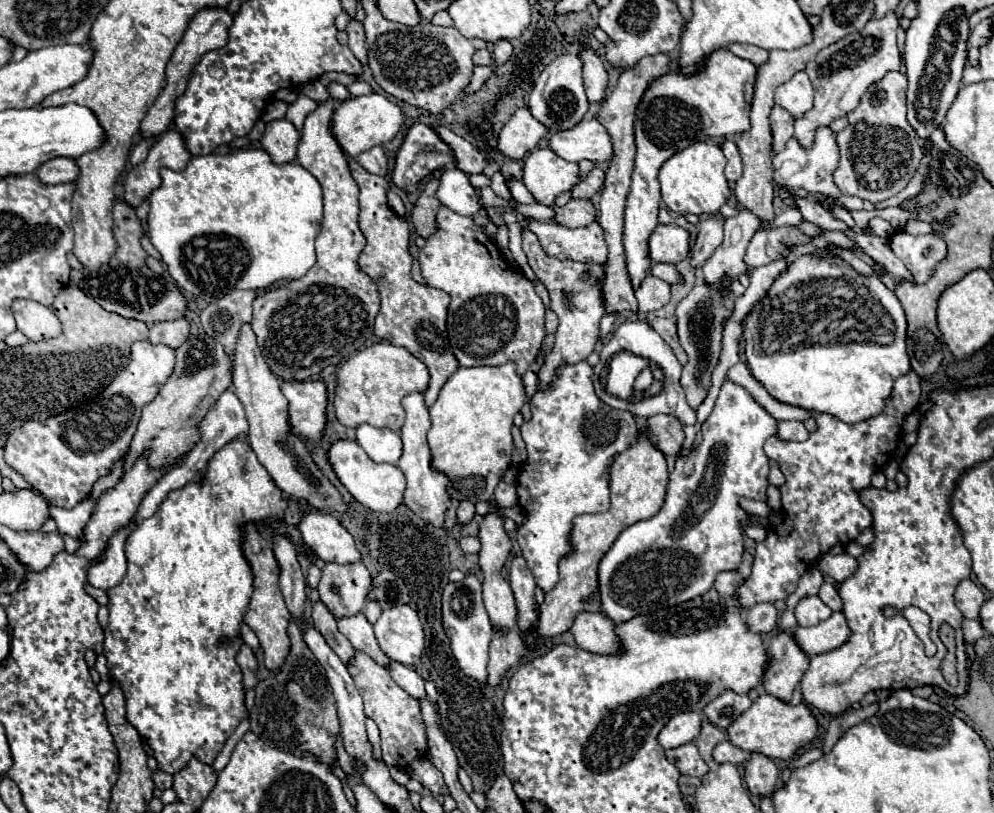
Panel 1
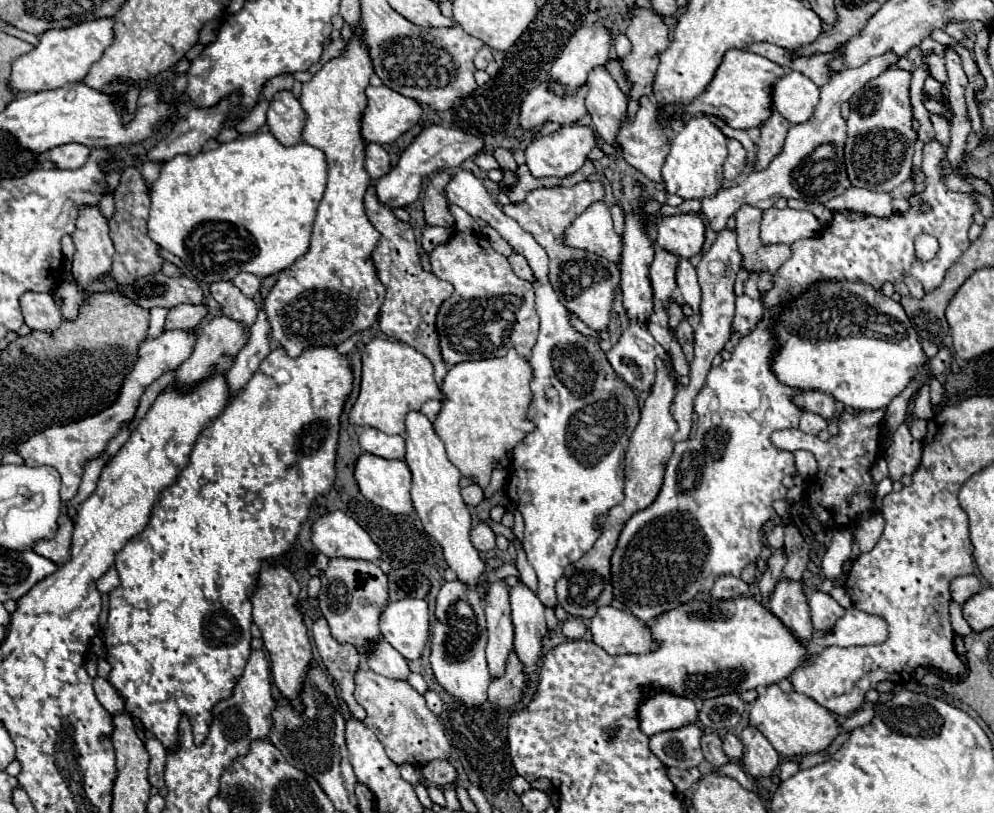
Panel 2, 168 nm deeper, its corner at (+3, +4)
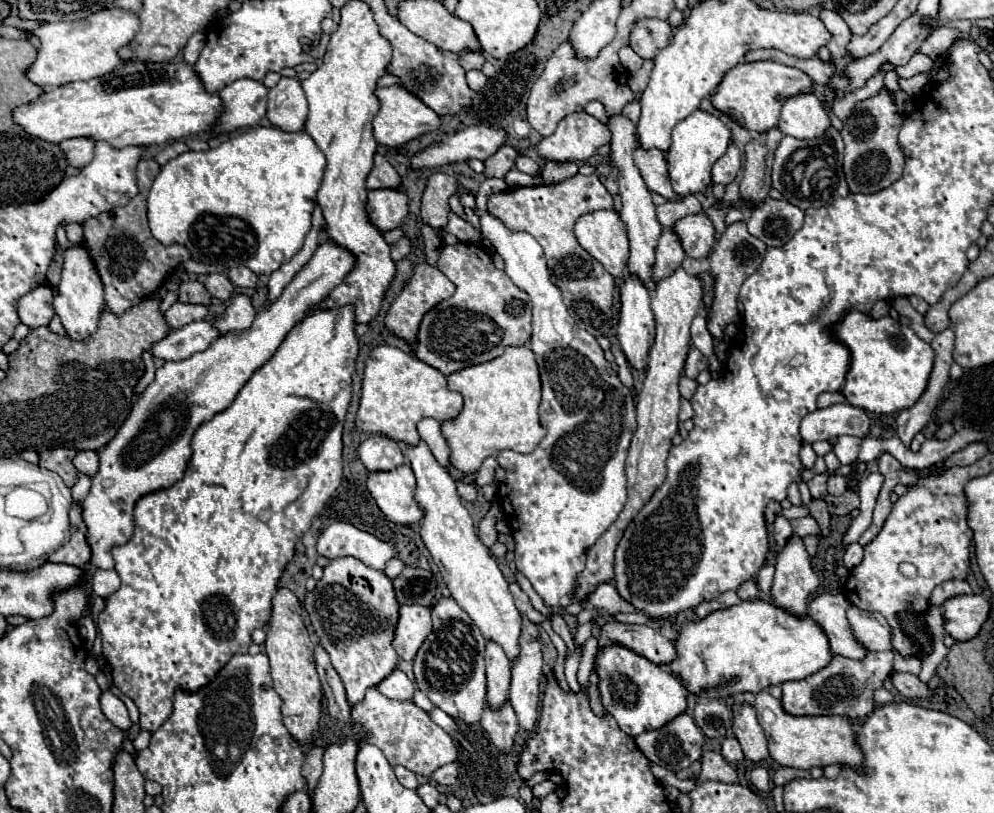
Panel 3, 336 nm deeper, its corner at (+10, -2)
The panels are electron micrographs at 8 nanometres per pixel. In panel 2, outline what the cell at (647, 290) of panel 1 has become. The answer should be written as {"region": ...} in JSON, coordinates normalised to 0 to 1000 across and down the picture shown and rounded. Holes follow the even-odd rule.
{"region":[[[660,306],[658,321],[654,326],[654,343],[658,355],[658,368],[668,370],[676,365],[676,358],[680,355],[680,328],[684,316],[670,306]]]}

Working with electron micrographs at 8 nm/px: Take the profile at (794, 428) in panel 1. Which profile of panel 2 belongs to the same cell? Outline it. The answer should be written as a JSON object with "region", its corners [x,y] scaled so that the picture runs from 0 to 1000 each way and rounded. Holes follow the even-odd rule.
{"region":[[[809,506],[807,515],[805,515],[805,528],[809,533],[815,533],[815,535],[823,535],[825,530],[829,530],[833,525],[831,515],[823,508],[815,508],[815,506]]]}

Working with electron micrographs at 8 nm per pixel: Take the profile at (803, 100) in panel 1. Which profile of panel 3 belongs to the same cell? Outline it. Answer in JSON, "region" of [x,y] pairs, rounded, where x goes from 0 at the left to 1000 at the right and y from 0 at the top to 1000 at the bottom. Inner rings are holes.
{"region":[[[804,114],[788,124],[784,159],[788,166],[802,171],[820,171],[836,154],[834,139],[828,134],[820,114]]]}

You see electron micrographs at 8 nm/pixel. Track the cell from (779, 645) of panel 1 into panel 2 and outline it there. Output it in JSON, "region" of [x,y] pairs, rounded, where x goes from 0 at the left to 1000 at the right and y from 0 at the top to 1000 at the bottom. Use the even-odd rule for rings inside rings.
{"region":[[[787,710],[777,727],[773,749],[785,759],[787,766],[795,771],[807,791],[815,788],[819,771],[815,764],[815,747],[807,724],[807,715]]]}

